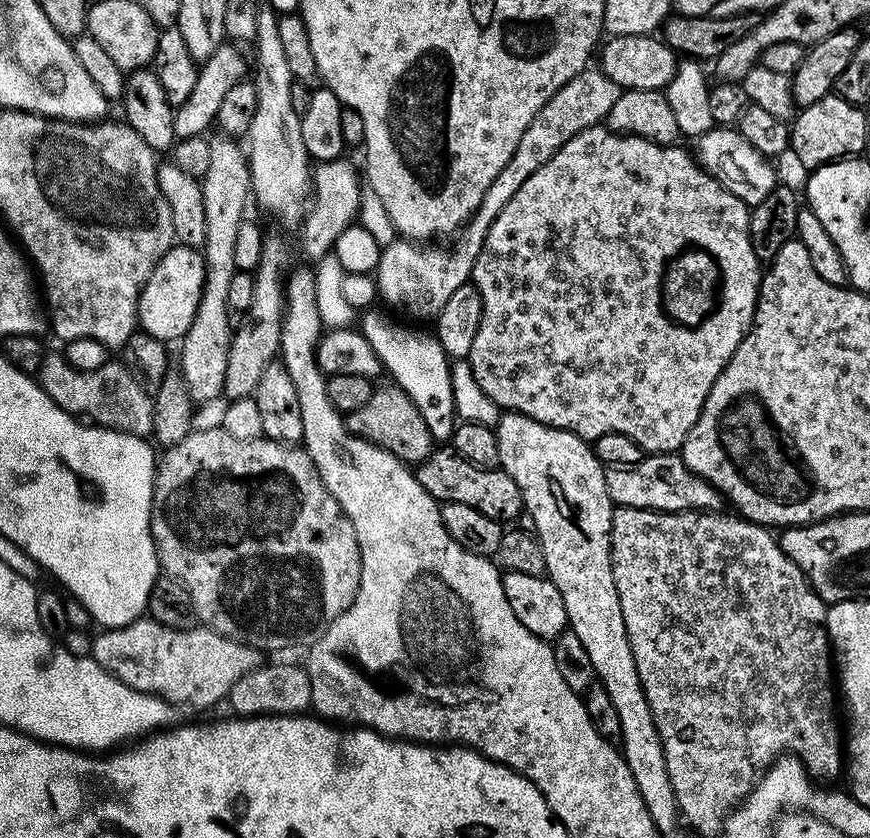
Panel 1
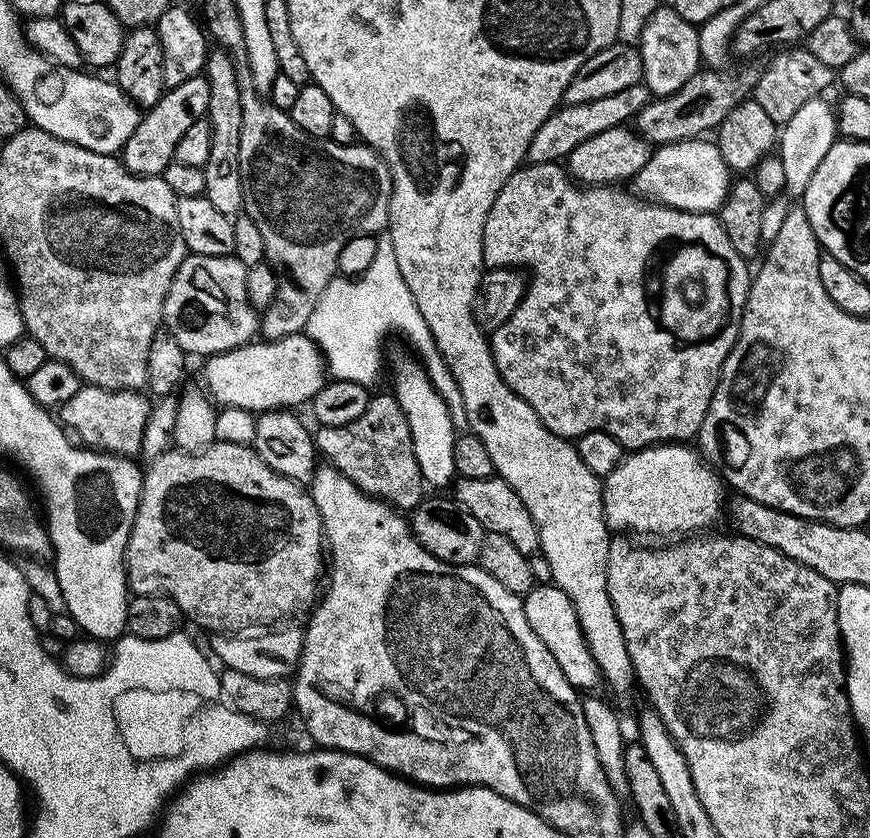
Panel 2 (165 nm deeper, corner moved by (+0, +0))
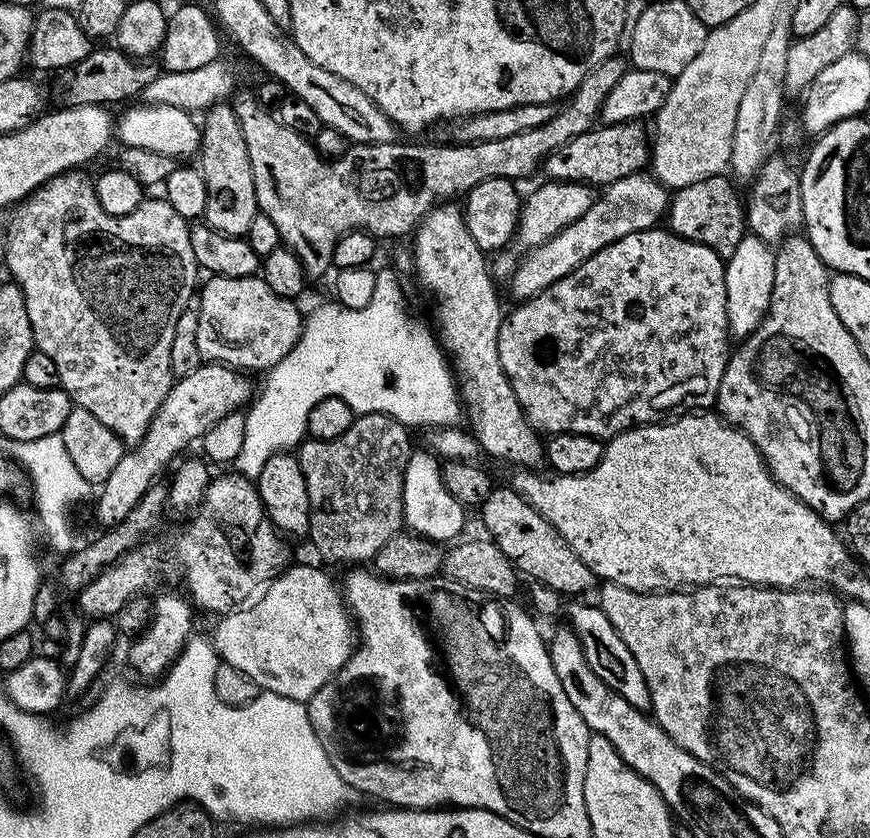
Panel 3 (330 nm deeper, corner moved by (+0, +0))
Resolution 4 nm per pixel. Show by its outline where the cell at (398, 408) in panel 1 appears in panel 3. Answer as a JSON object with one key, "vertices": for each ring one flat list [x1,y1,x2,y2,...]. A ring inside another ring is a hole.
{"vertices":[[366,412,357,415,356,421,346,430,346,434,338,434,338,438,329,440,305,439,298,448,298,459,302,466,302,478,306,478,306,494,310,494,310,526,308,536,312,544,316,547,316,552,324,560,329,560,332,564,340,564,343,560,353,560,351,563,356,566,365,562,372,562,379,552,379,548,392,538,396,532,405,527,404,522,404,475,406,474,406,462,410,459,414,451,414,445,410,437,410,429,407,424,398,422,386,414,377,412]]}

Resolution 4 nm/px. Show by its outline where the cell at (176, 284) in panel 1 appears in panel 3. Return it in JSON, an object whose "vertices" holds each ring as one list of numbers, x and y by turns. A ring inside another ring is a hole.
{"vertices":[[209,275,208,281,198,288,200,305,195,309,198,314,198,354,201,361,213,364,226,364,229,368,247,370,249,373,260,372,274,367,298,342,302,327,302,312,293,301,282,298,266,286,259,275,230,278,229,276]]}

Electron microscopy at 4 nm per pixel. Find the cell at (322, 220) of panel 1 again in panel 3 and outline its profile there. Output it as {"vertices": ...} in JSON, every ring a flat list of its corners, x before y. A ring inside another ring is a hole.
{"vertices":[[623,55,608,56,577,86,576,91,567,97,564,109,553,111,550,122,537,126,535,130,522,130,522,134,510,134,510,138,494,138,490,142,477,144,352,144,346,154,335,158,325,158,316,149,315,143,302,134,294,134,290,126,281,124,269,109,264,108,256,99,255,91,237,91,230,103,238,122,242,126,242,134,246,138,246,151,250,153,250,170,254,173,254,194,259,212,266,214,280,235,283,247,290,249,302,262,305,277,324,276,332,268,334,246,346,234,351,232,368,232,377,238,383,236,404,236,413,231,416,225,436,207,438,201,446,202,452,195,460,192,466,194,478,182,486,182,490,178,506,178,520,182,523,176,543,165,546,157,558,146,566,146,570,138,578,138,578,134,588,132,597,123,602,102,606,102,606,94,618,86,622,74,626,70]]}

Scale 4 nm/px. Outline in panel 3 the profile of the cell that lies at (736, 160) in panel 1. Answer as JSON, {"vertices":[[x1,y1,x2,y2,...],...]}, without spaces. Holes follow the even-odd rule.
{"vertices":[[641,170,626,178,618,178,618,182,607,185,597,195,596,203,590,206,590,210,586,210,586,214,582,214,582,218,570,222,570,226,554,234,554,238,531,249,525,255,528,257,517,263,507,281,513,301,531,300,539,292,549,291,554,282,569,276,574,269,582,266,582,262,586,262,586,258,598,254,598,250,610,246,618,238,657,227,665,219,669,203,669,189,647,171]]}

